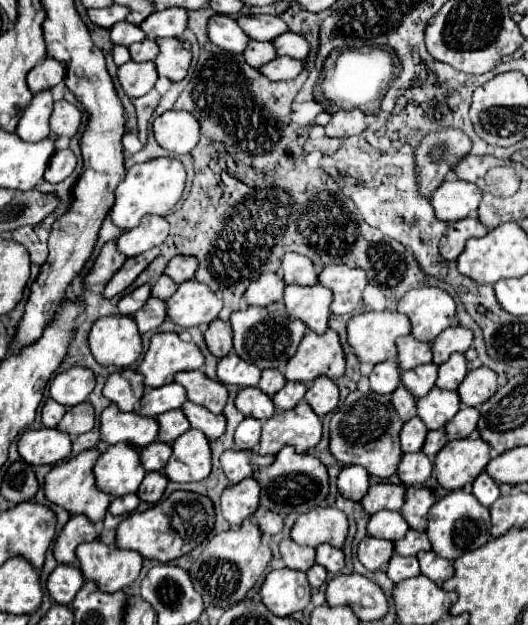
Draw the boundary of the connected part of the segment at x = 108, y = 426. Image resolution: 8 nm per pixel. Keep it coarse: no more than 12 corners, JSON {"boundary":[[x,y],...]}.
{"boundary":[[101,413],[101,441],[145,447],[157,439],[157,419],[123,413]]}

